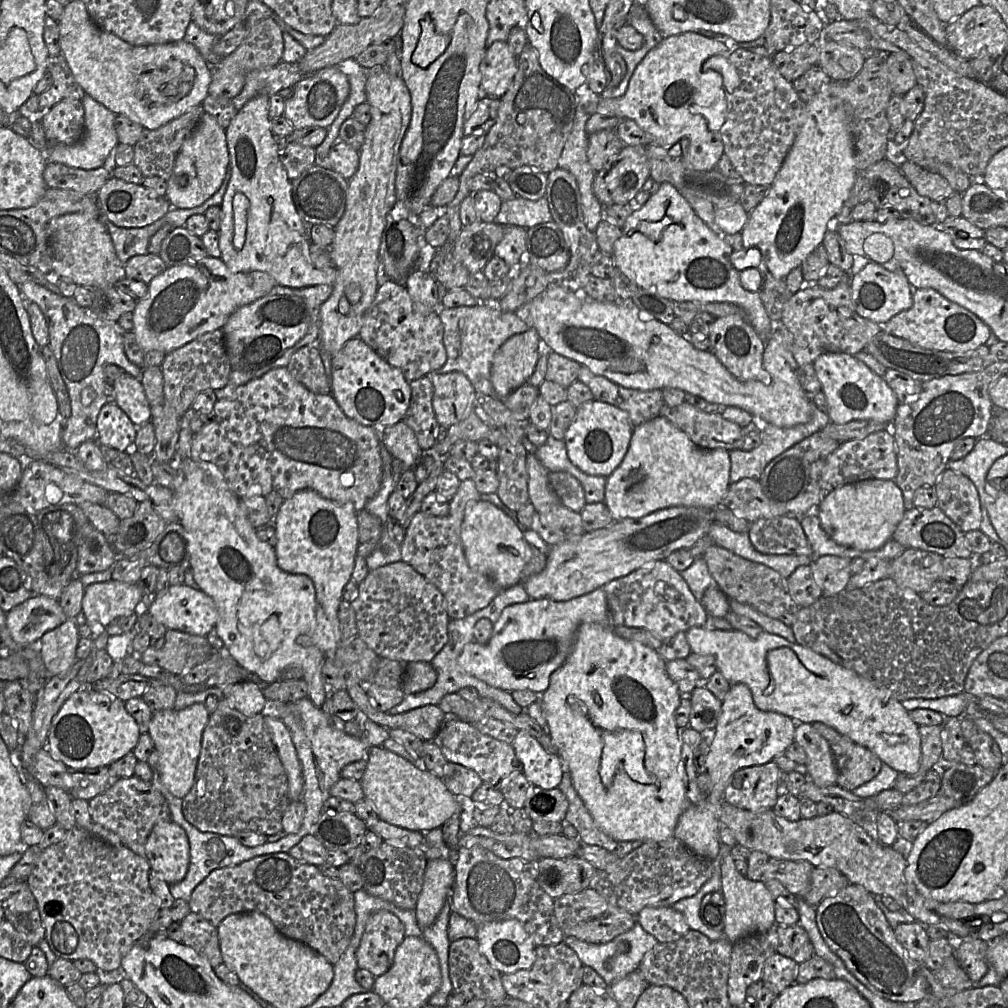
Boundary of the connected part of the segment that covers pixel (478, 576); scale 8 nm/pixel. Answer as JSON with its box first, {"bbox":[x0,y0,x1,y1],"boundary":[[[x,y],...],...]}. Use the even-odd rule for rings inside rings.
{"bbox":[400,479,503,619],"boundary":[[[472,479],[460,481],[457,492],[449,501],[449,514],[433,516],[419,511],[407,524],[400,544],[401,561],[409,564],[440,591],[450,619],[465,618],[485,608],[503,590],[490,576],[471,569],[461,542],[465,508],[469,502],[479,500],[480,494]]]}

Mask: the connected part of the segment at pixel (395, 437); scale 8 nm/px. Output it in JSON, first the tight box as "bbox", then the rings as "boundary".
{"bbox":[379,421,422,467],"boundary":[[[403,421],[383,428],[379,441],[393,458],[401,460],[408,467],[415,467],[422,457],[414,431]]]}

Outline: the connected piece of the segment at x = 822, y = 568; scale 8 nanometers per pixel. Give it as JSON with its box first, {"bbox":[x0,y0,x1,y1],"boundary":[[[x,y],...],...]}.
{"bbox":[811,555,851,597],"boundary":[[[836,555],[816,557],[811,568],[822,596],[833,597],[846,590],[851,578],[850,559]]]}

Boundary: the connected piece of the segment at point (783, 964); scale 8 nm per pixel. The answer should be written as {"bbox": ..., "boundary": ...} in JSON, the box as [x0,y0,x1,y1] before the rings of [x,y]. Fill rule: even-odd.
{"bbox":[761,952,799,995],"boundary":[[[777,952],[764,964],[761,983],[776,995],[796,982],[799,964]]]}

